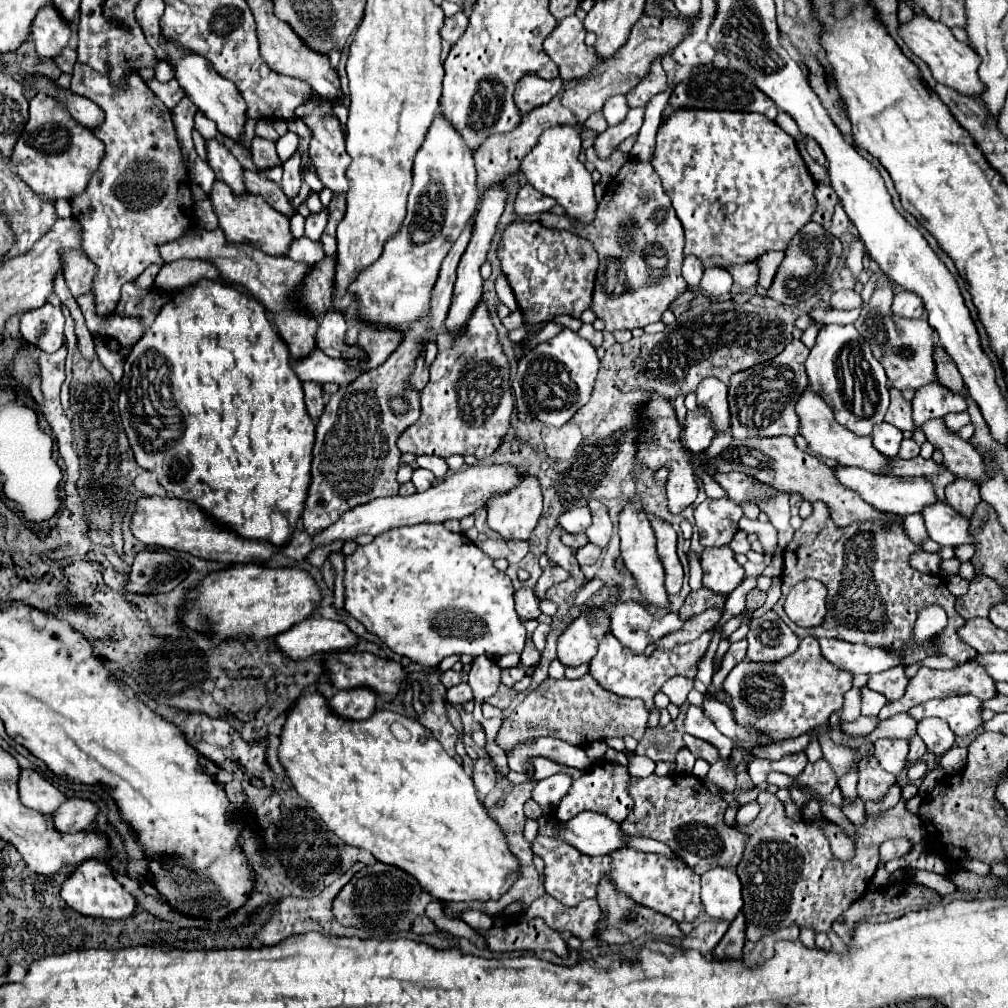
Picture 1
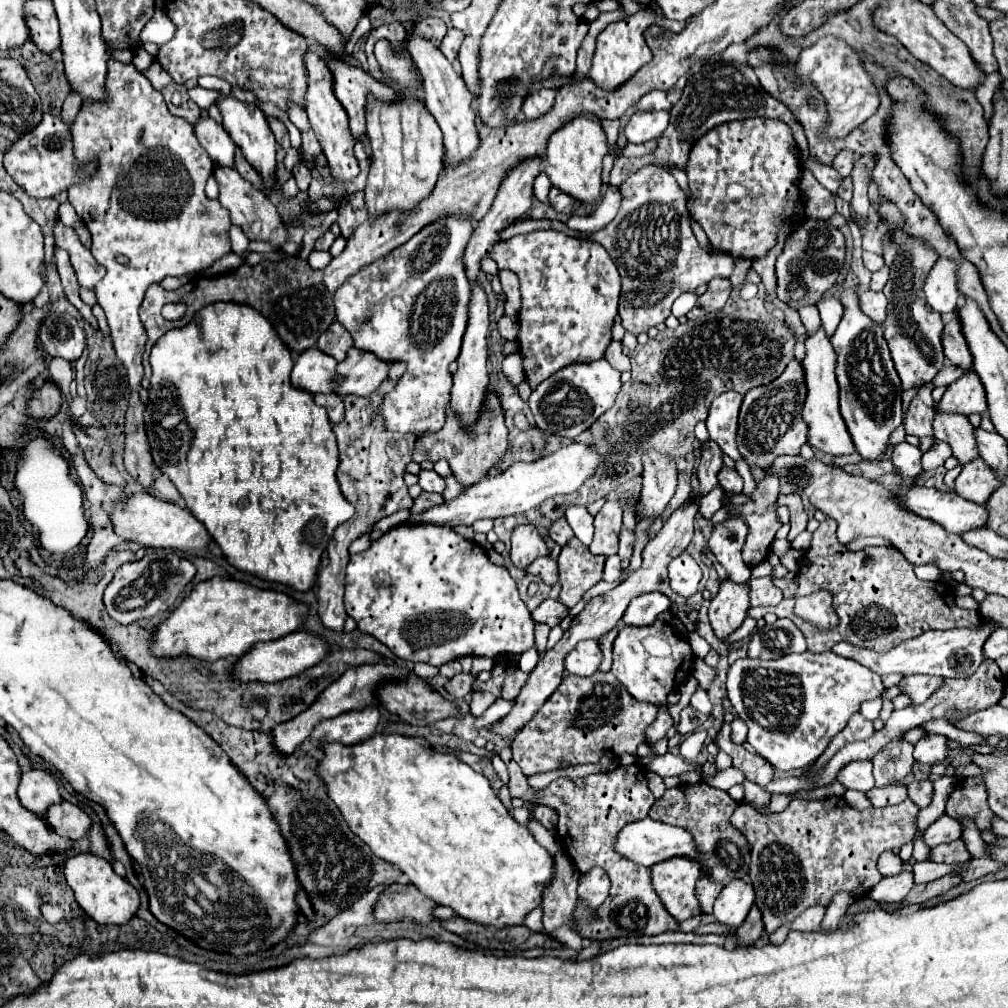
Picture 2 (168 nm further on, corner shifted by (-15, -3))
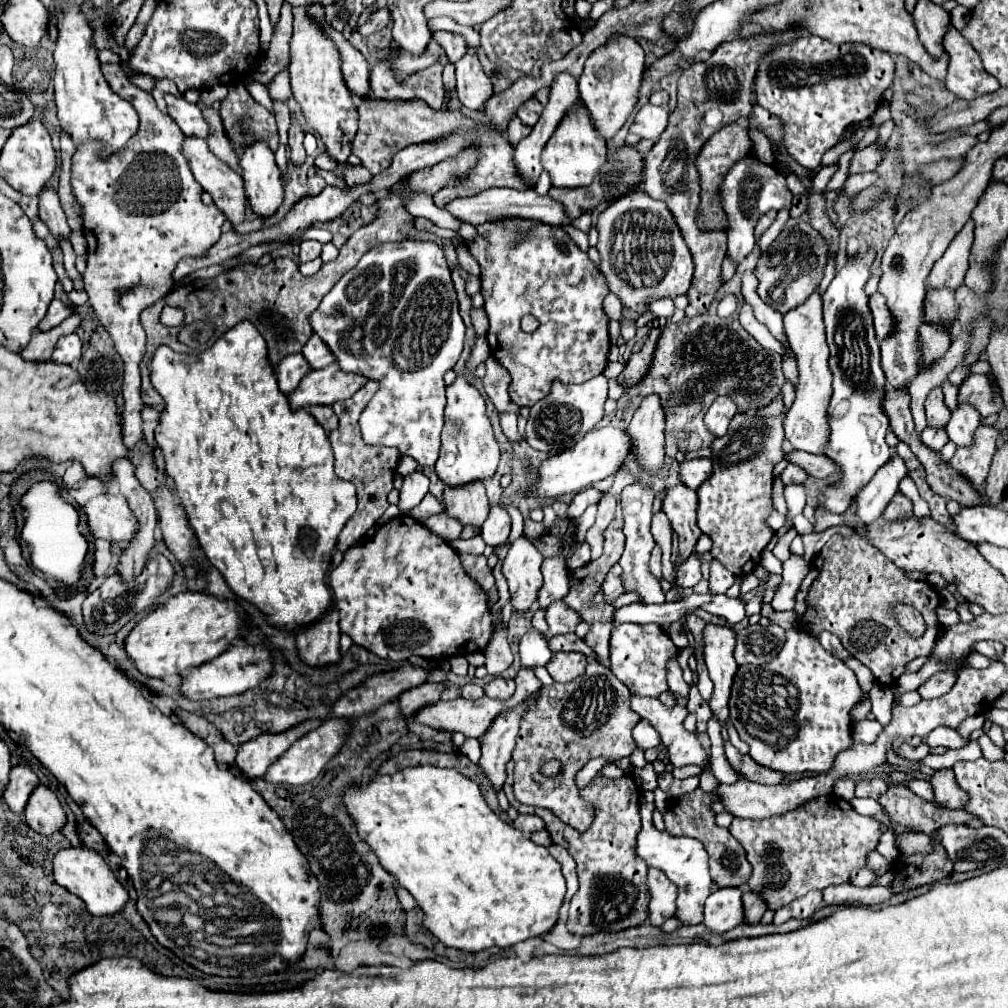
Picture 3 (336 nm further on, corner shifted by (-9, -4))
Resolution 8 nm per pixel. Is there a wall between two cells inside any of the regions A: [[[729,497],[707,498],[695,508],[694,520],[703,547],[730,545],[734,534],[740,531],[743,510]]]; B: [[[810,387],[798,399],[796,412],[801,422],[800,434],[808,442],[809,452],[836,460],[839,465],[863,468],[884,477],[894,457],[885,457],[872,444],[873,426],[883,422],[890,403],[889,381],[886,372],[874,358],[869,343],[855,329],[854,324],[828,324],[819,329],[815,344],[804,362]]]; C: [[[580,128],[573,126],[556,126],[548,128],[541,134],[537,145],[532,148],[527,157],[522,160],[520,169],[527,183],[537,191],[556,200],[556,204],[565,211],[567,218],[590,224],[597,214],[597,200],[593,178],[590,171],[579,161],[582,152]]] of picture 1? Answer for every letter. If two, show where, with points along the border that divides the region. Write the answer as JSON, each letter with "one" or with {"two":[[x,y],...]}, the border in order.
{"A":"one","B":{"two":[[810,387],[825,402],[838,422],[855,433],[870,435]]},"C":"one"}

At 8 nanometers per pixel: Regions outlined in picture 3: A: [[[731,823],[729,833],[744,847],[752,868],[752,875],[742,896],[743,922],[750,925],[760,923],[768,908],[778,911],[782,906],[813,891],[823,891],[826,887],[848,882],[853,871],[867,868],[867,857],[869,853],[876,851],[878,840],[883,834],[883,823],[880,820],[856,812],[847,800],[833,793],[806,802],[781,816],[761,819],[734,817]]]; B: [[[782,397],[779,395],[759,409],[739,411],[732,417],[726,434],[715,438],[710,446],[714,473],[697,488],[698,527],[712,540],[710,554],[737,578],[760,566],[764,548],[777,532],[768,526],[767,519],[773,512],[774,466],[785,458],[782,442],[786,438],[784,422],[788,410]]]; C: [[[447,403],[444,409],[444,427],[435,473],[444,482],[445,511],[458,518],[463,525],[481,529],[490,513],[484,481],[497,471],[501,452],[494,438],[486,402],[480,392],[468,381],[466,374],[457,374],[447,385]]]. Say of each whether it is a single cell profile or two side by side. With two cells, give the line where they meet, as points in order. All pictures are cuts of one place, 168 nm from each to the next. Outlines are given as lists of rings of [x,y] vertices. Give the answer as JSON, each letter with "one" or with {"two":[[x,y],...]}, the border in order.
{"A":{"two":[[746,889],[758,896],[767,908]]},"B":"one","C":{"two":[[483,481],[481,479],[473,479],[460,484],[444,483]]}}

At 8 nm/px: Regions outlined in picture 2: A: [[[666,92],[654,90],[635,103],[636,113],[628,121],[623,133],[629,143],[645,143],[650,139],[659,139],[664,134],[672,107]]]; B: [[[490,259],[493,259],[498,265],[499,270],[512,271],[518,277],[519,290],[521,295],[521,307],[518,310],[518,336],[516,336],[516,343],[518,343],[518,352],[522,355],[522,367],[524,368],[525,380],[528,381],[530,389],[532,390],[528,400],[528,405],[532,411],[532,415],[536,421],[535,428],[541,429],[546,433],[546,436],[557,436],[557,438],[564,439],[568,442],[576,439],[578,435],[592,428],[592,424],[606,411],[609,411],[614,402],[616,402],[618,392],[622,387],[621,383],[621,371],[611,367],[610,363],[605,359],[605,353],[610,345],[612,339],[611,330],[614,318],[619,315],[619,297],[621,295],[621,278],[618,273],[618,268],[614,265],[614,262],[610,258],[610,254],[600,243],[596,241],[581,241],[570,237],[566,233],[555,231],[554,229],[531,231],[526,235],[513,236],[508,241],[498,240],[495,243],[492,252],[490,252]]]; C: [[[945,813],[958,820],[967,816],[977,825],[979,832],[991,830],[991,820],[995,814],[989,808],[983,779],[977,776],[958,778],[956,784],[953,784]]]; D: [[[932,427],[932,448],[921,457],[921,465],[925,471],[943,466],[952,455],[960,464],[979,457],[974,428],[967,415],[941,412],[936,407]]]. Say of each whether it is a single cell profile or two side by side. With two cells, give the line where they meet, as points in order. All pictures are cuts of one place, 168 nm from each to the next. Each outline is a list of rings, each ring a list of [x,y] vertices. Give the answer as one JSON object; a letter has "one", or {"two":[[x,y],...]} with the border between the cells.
{"A":{"two":[[637,110],[653,109],[668,110]]},"B":{"two":[[604,358],[602,357],[588,363],[570,364],[560,368],[532,390]]},"C":"one","D":{"two":[[933,438],[943,440],[950,447],[953,454]]}}

